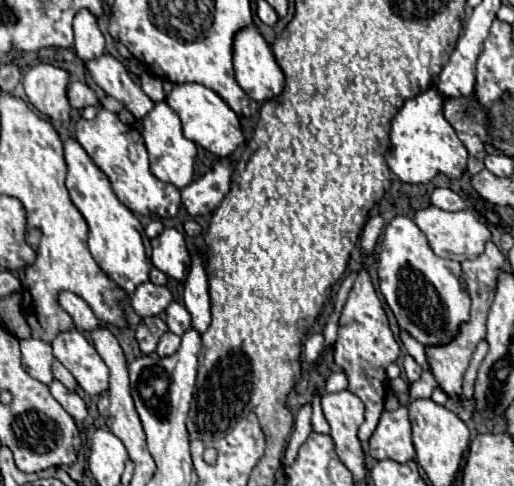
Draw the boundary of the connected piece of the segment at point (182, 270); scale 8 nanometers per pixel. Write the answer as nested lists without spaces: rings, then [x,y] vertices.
[[[165,228],[157,238],[151,240],[153,266],[167,276],[183,282],[191,268],[191,256],[183,242],[183,236],[175,228]]]

